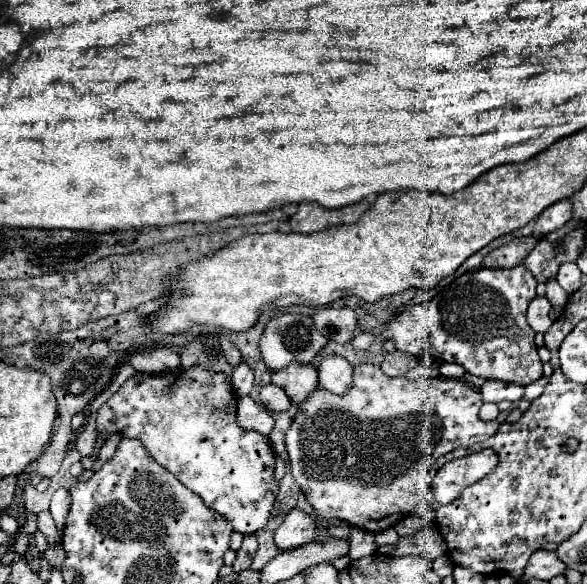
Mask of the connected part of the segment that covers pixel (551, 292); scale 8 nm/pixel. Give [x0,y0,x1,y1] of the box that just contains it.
[545,280,569,310]

